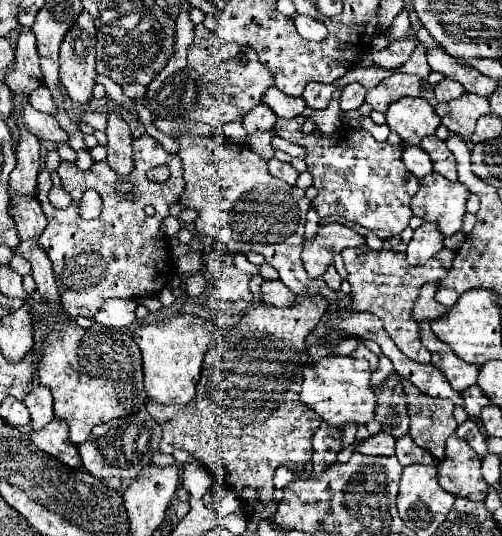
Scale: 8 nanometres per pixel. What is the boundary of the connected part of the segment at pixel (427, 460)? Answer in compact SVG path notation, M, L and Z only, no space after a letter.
M402 436L402 440L396 442L396 458L402 466L408 464L436 464L436 460L426 452L424 448L416 446L410 436Z

